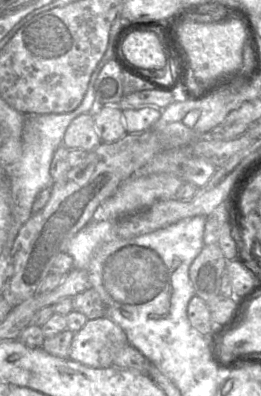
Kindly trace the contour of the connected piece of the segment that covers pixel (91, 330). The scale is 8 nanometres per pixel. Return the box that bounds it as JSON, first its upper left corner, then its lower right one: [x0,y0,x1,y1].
[69,317,129,368]

